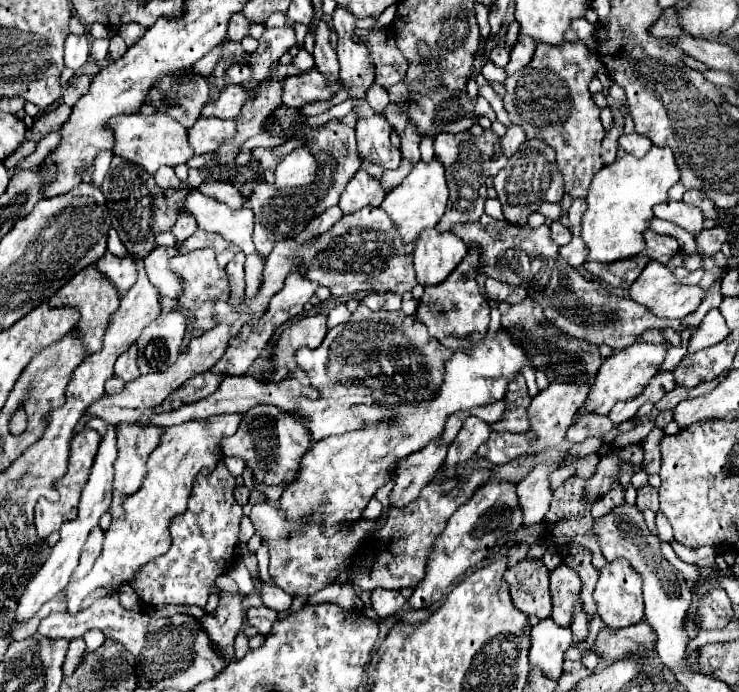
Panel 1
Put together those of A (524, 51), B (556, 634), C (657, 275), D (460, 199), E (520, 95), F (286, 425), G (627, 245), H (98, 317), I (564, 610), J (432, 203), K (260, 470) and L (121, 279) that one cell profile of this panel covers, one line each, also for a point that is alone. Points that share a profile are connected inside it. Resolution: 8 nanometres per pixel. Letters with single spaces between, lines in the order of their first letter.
A
B
C
D
E
F K
G
H
I
J
L

